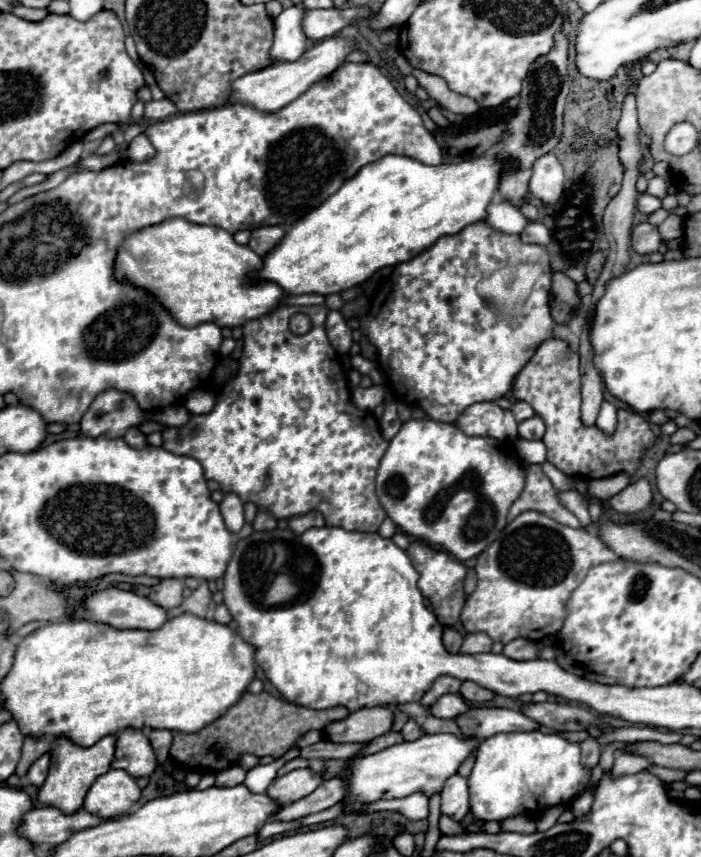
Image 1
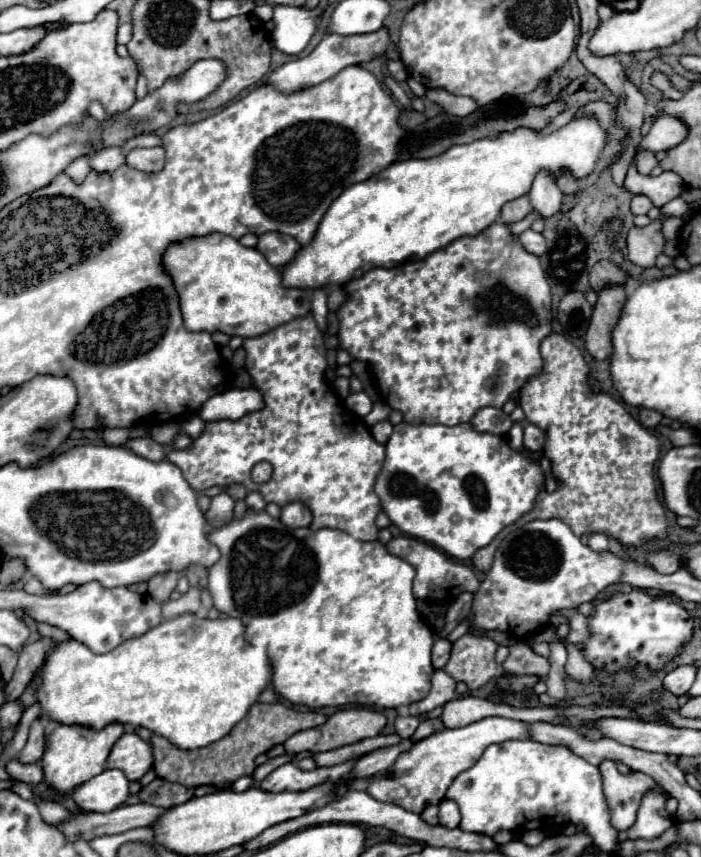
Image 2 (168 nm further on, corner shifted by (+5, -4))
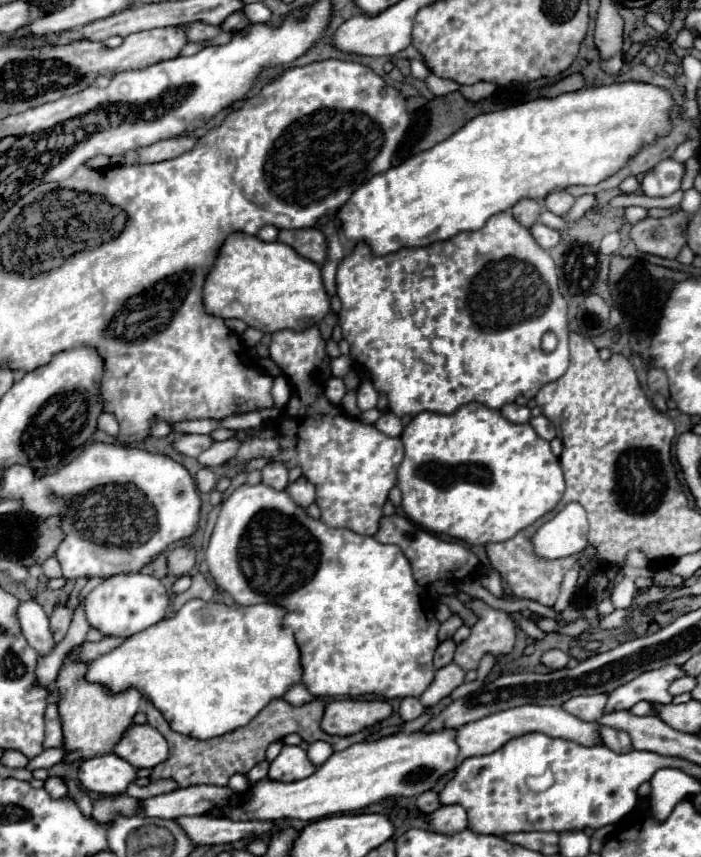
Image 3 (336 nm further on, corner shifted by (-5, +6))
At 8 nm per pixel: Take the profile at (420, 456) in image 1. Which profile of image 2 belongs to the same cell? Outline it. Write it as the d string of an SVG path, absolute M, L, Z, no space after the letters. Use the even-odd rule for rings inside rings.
M401 422L393 428L395 432L391 434L391 440L385 444L387 448L387 456L385 456L385 464L383 464L383 470L377 478L377 484L375 484L375 492L377 496L381 498L381 504L383 504L383 510L387 512L387 516L391 518L391 522L407 536L413 536L413 538L419 538L423 542L429 542L441 550L445 550L449 556L453 558L459 558L459 560L467 560L471 558L479 548L491 544L491 540L509 524L513 524L515 520L519 520L523 514L527 514L529 510L533 510L539 494L545 490L545 474L541 470L541 464L537 458L529 456L529 450L513 450L509 446L509 440L507 436L495 436L495 434L489 434L489 432L477 432L473 430L473 426L467 422L467 424L457 424L457 426L441 426L441 424L407 424L407 422Z

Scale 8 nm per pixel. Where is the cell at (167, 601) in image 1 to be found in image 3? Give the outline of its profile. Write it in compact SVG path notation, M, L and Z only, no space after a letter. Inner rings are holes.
M181 546L181 548L175 548L167 554L169 574L173 574L177 578L189 574L193 564L195 564L195 550L191 546Z

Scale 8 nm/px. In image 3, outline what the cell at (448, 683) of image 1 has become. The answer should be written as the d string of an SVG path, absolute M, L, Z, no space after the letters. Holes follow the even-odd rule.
M449 666L439 668L437 674L435 674L435 680L433 680L433 684L431 684L431 690L425 690L425 692L421 694L421 698L419 698L421 704L423 704L425 708L439 704L445 696L449 696L457 686L463 684L463 676L465 676L465 672L461 672L459 676L455 676L453 672L449 672Z

